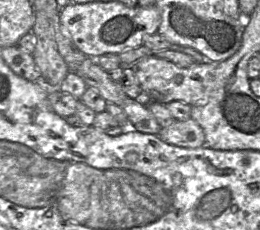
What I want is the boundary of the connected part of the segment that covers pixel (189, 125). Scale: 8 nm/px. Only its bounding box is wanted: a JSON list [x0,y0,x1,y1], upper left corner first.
[157,119,205,147]

